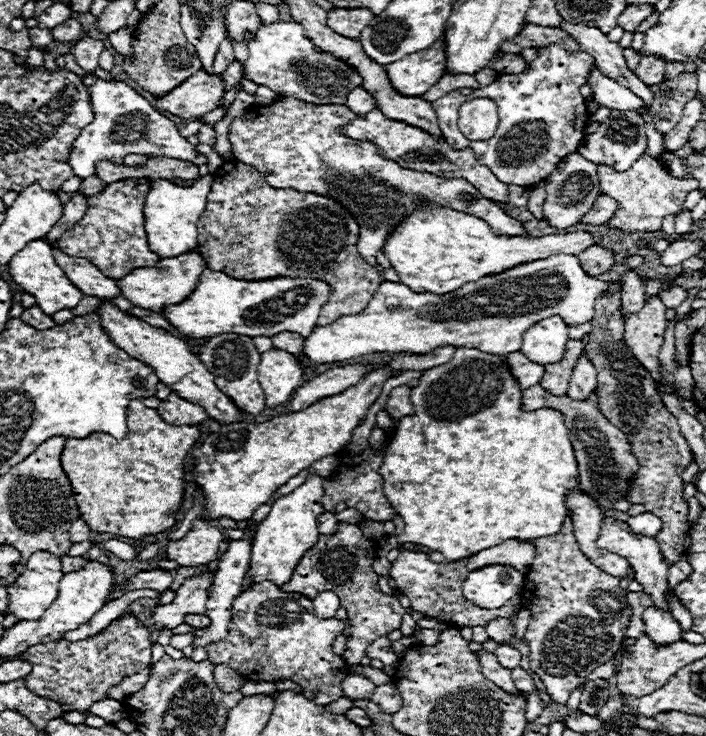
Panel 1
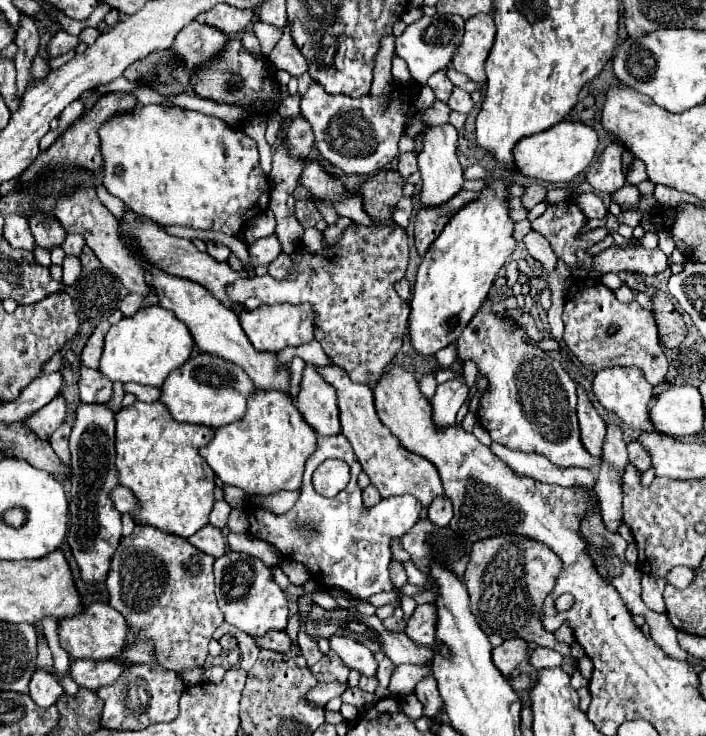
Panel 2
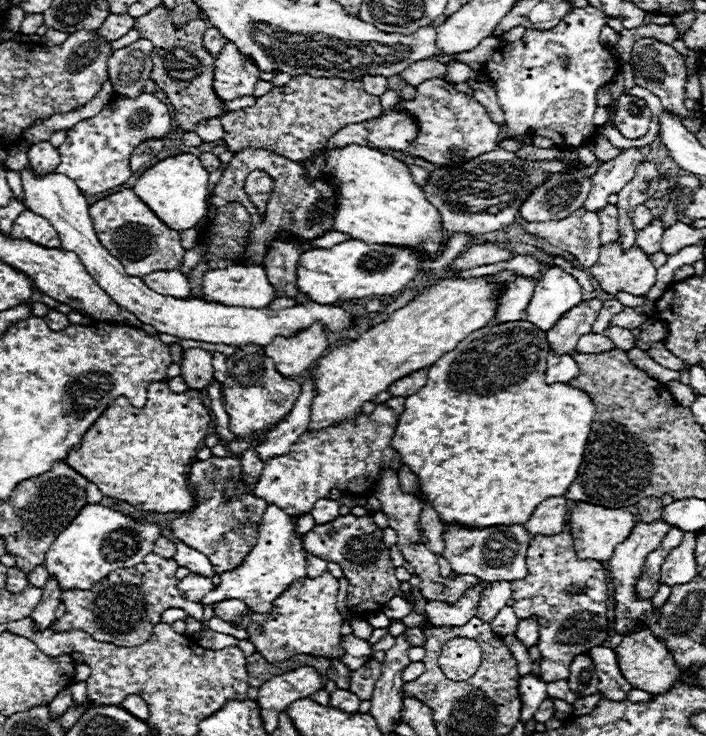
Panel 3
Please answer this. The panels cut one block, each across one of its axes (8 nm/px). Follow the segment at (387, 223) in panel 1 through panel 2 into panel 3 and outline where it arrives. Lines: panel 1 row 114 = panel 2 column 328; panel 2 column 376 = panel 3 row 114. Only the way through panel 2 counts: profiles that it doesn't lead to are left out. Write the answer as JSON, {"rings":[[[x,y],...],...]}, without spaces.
{"rings":[[[296,76],[288,84],[260,96],[254,106],[228,112],[220,116],[220,120],[224,124],[224,142],[228,150],[266,148],[288,160],[300,162],[312,158],[316,154],[314,150],[322,150],[328,138],[346,124],[358,124],[376,118],[382,112],[380,98],[368,94],[360,80]]]}

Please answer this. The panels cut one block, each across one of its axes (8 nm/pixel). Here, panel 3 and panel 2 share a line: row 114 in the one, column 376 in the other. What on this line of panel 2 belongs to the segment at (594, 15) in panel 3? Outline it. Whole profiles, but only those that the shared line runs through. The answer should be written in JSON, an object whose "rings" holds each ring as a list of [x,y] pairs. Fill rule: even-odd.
{"rings":[[[342,434],[336,436],[322,436],[318,438],[318,446],[310,460],[306,462],[304,478],[300,484],[298,502],[286,514],[274,514],[262,506],[248,508],[248,522],[250,522],[250,536],[276,546],[284,558],[296,560],[318,578],[324,588],[340,588],[346,590],[362,600],[370,598],[378,592],[392,590],[390,580],[390,540],[406,534],[418,521],[422,504],[414,496],[390,496],[383,498],[374,508],[366,510],[362,506],[362,490],[356,484],[360,474],[360,464],[352,452],[352,446]],[[328,458],[340,458],[350,466],[350,482],[348,486],[334,498],[322,498],[316,494],[312,486],[312,474],[318,464]],[[252,514],[254,514],[254,528],[252,528]]]}

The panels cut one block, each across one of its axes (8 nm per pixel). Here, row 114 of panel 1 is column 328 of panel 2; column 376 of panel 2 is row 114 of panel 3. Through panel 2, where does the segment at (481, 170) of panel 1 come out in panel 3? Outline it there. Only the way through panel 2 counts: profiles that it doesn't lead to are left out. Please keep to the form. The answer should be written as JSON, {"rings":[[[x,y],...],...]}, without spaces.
{"rings":[[[426,80],[418,86],[418,94],[414,100],[400,102],[396,108],[404,108],[412,112],[420,124],[418,138],[406,150],[412,156],[424,158],[436,166],[442,164],[462,164],[474,156],[490,152],[496,148],[498,124],[490,120],[486,108],[476,102],[474,96],[466,96],[458,92],[452,82],[444,80]]]}

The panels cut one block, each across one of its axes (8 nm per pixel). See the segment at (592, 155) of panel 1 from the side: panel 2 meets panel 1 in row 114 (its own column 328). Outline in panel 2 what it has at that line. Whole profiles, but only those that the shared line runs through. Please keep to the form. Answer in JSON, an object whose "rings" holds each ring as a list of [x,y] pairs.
{"rings":[[[314,604],[312,610],[310,610],[310,614],[308,614],[308,618],[306,618],[306,634],[312,640],[318,640],[318,638],[326,638],[328,640],[330,636],[336,636],[336,634],[352,638],[352,640],[364,644],[366,648],[370,648],[372,652],[382,650],[394,664],[428,666],[432,662],[432,656],[434,656],[434,648],[416,646],[404,632],[390,632],[390,630],[384,628],[378,616],[364,616],[356,608],[348,608],[348,610],[342,610],[342,608],[324,610],[322,606]]]}

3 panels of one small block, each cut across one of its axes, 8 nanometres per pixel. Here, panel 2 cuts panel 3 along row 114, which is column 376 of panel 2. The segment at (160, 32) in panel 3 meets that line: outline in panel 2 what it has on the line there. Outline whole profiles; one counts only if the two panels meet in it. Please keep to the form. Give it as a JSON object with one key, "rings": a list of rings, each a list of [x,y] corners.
{"rings":[[[398,170],[378,172],[372,180],[362,184],[362,200],[370,218],[378,224],[392,224],[390,210],[402,198],[404,184],[420,184],[420,172],[414,172],[408,178],[402,178]]]}

